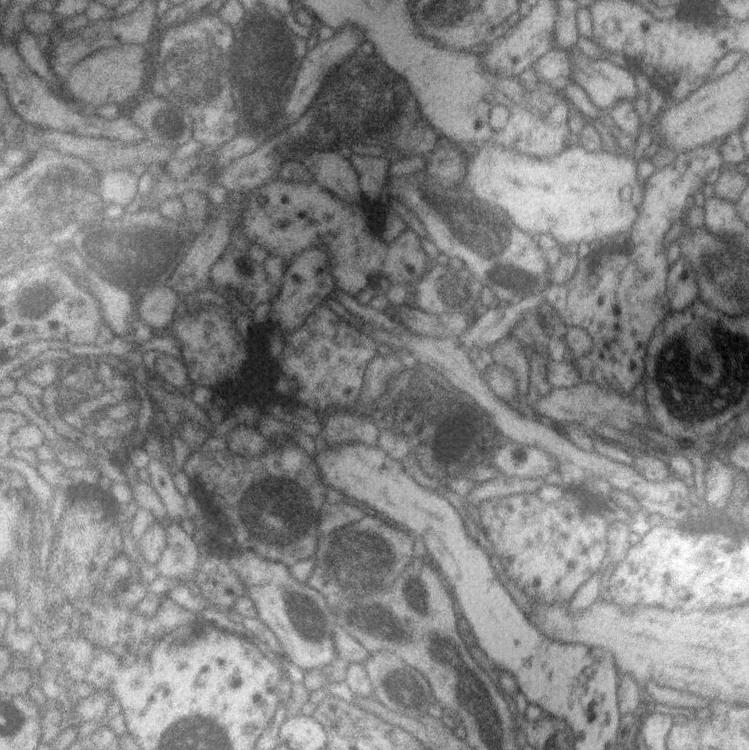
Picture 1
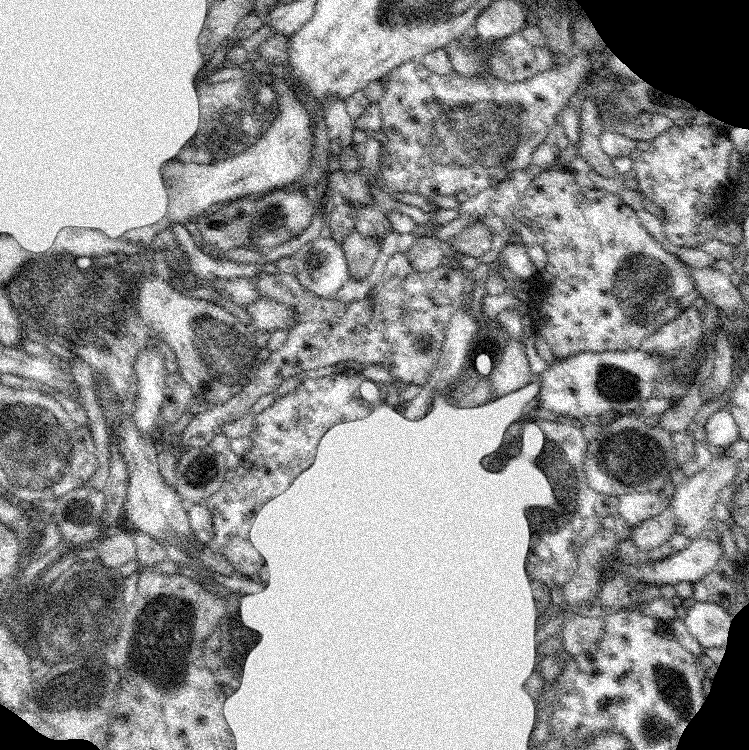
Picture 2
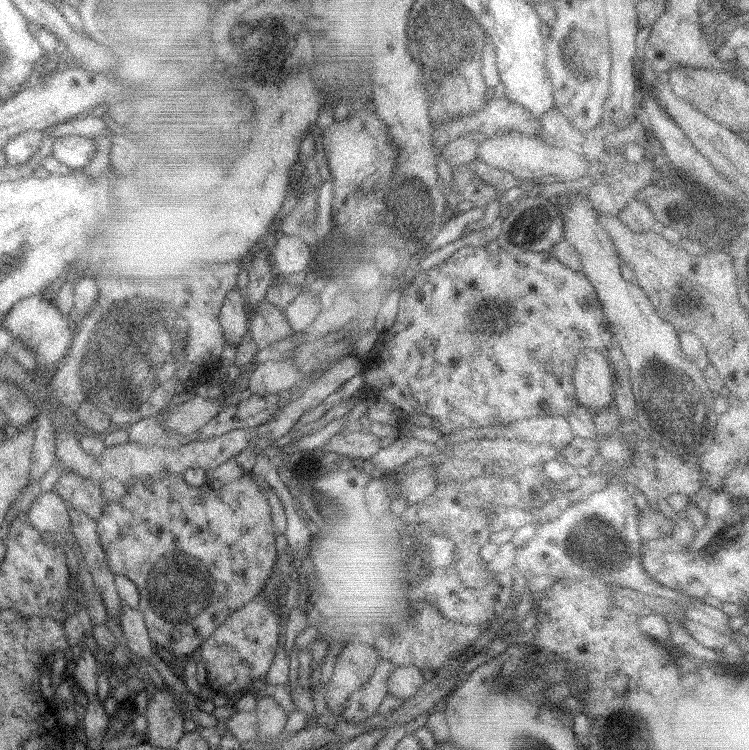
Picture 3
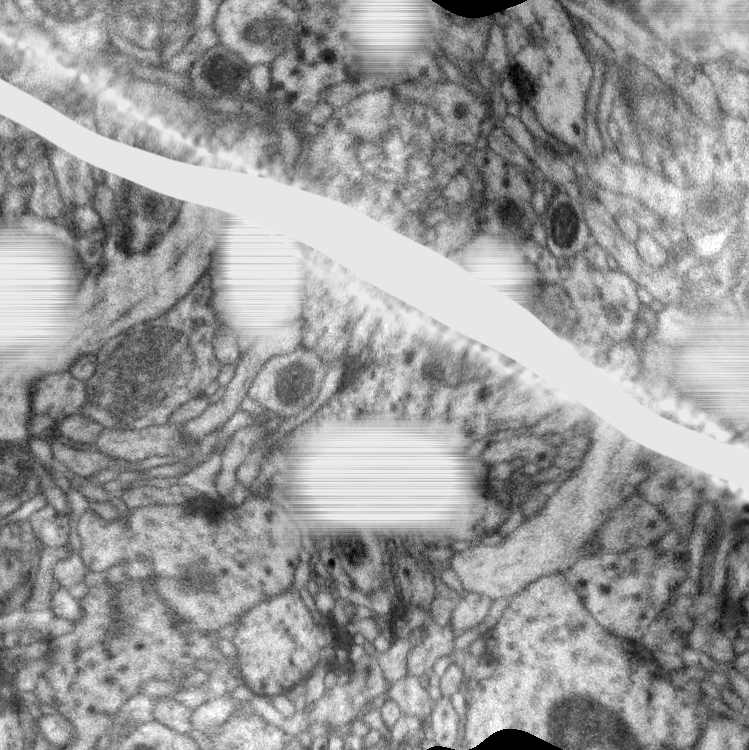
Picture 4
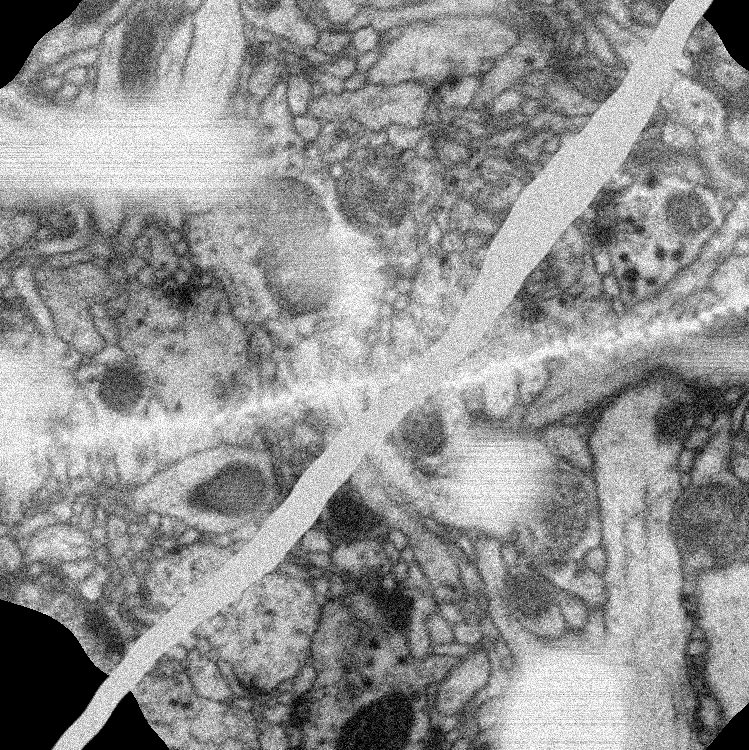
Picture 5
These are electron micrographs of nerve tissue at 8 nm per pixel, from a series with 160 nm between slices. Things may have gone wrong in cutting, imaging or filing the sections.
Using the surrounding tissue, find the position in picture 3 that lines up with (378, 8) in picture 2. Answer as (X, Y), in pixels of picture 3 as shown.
(49, 212)

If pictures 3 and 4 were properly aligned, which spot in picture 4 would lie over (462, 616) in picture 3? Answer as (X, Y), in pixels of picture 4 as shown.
(442, 624)

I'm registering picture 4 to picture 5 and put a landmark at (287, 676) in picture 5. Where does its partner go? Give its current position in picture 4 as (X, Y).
(250, 653)

